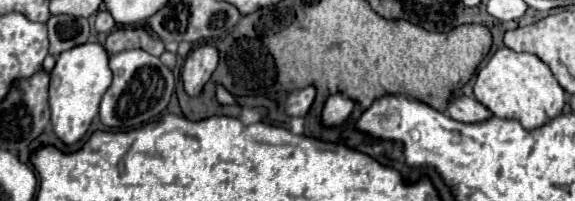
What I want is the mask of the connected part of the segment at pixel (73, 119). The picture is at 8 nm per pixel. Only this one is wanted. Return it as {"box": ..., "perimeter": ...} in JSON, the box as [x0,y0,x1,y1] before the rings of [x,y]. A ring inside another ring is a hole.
{"box":[50,43,112,145],"perimeter":[[[86,43],[84,47],[74,47],[58,57],[56,67],[50,75],[50,113],[52,129],[64,145],[78,143],[90,129],[92,119],[98,113],[100,99],[112,83],[112,71],[108,67],[106,49],[100,43]]]}

